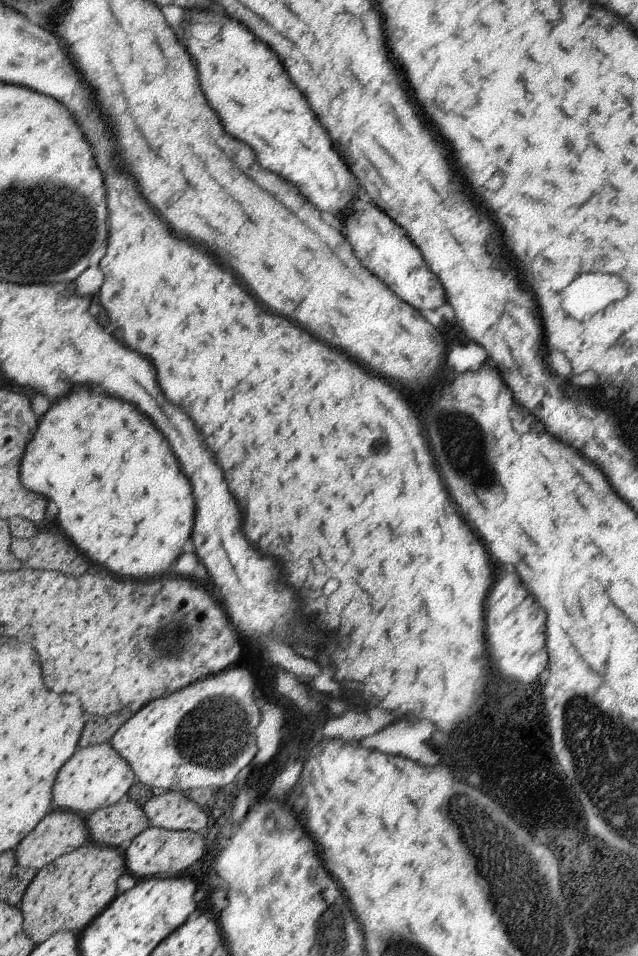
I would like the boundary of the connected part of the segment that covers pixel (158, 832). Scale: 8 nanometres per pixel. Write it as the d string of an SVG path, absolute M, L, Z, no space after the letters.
M149 826L136 836L130 848L126 848L128 872L135 878L172 878L182 874L188 866L204 854L204 840L194 831L171 831L162 827Z

